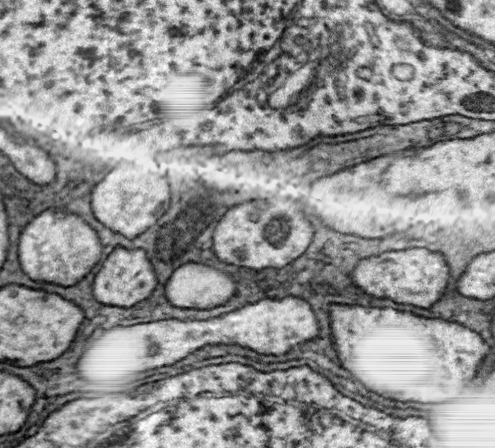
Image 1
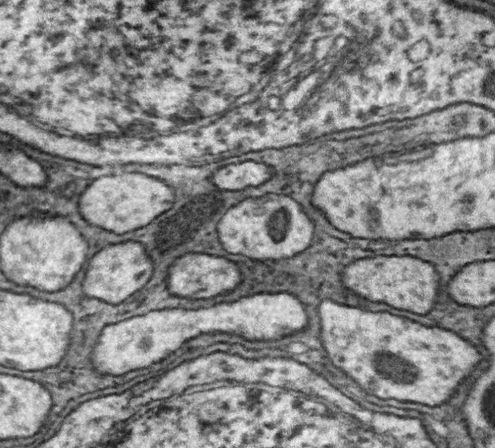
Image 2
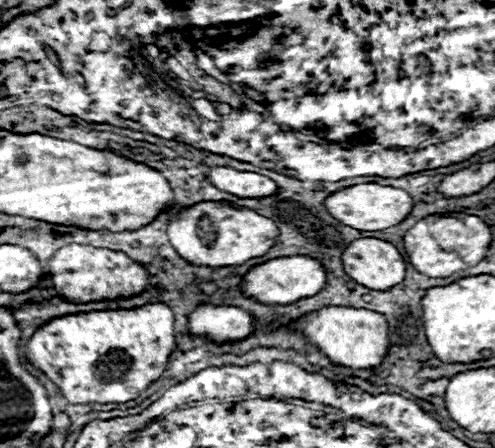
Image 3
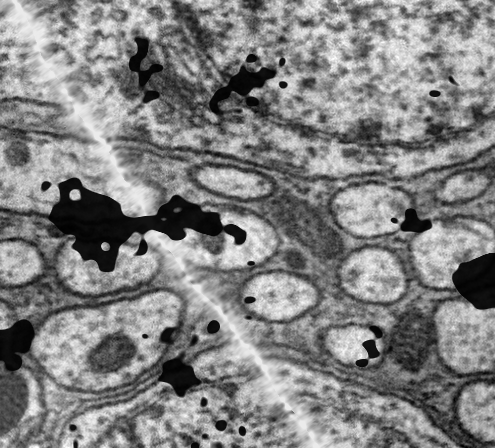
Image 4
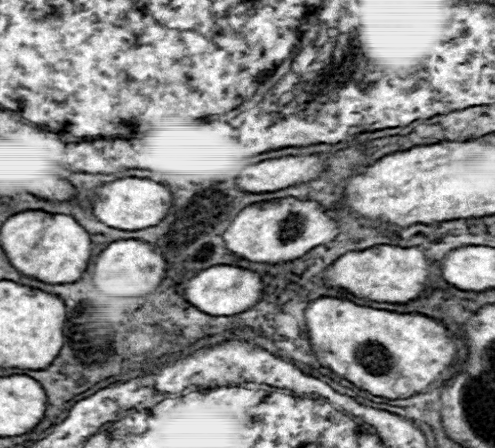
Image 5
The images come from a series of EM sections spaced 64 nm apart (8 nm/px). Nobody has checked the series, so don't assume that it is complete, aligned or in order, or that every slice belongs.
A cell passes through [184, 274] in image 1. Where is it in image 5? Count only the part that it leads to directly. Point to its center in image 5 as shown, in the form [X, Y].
[224, 291]

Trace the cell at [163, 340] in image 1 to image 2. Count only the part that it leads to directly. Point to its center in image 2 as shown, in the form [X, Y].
[135, 343]

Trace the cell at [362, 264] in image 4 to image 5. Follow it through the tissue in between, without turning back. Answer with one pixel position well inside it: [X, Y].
[130, 268]

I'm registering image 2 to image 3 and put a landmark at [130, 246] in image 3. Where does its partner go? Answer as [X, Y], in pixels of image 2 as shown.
[353, 247]

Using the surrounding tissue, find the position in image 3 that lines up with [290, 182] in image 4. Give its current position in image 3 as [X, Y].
[282, 184]

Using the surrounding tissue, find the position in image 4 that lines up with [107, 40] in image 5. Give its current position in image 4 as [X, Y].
[391, 46]

